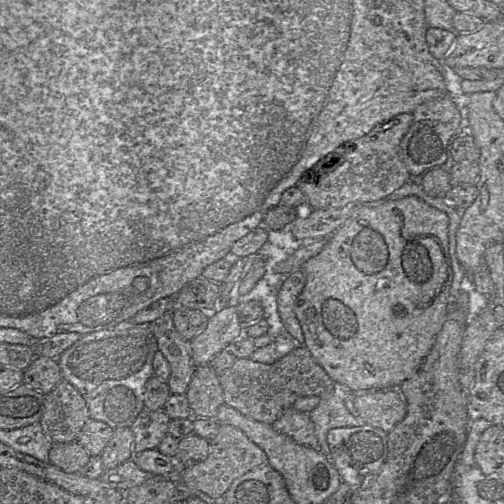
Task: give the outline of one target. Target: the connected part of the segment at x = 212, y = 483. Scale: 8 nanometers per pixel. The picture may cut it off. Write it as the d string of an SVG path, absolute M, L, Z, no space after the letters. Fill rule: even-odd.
M220 424L217 435L209 441L207 457L192 467L182 467L180 487L199 490L212 498L223 497L234 480L267 460L266 453L240 429Z

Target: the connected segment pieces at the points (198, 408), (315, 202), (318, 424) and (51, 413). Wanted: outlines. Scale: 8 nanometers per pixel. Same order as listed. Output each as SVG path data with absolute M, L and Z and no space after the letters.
M197 366L185 393L193 417L215 419L218 408L224 404L223 389L218 375L208 366Z
M400 113L375 126L370 132L350 140L324 162L324 168L301 180L298 186L314 210L341 208L352 202L376 203L386 199L409 180L401 159L400 144L413 122L413 113Z
M340 392L321 398L317 407L309 412L314 424L315 435L320 445L320 452L331 462L330 449L327 442L329 430L338 427L359 427L364 424L360 417L354 417L347 410Z
M62 379L44 396L44 410L39 421L52 443L77 441L89 419L85 400L78 390Z

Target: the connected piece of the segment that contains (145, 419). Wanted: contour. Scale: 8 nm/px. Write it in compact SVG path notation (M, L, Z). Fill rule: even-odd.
M143 409L130 426L134 436L133 456L144 450L156 449L168 434L171 419L164 410Z

